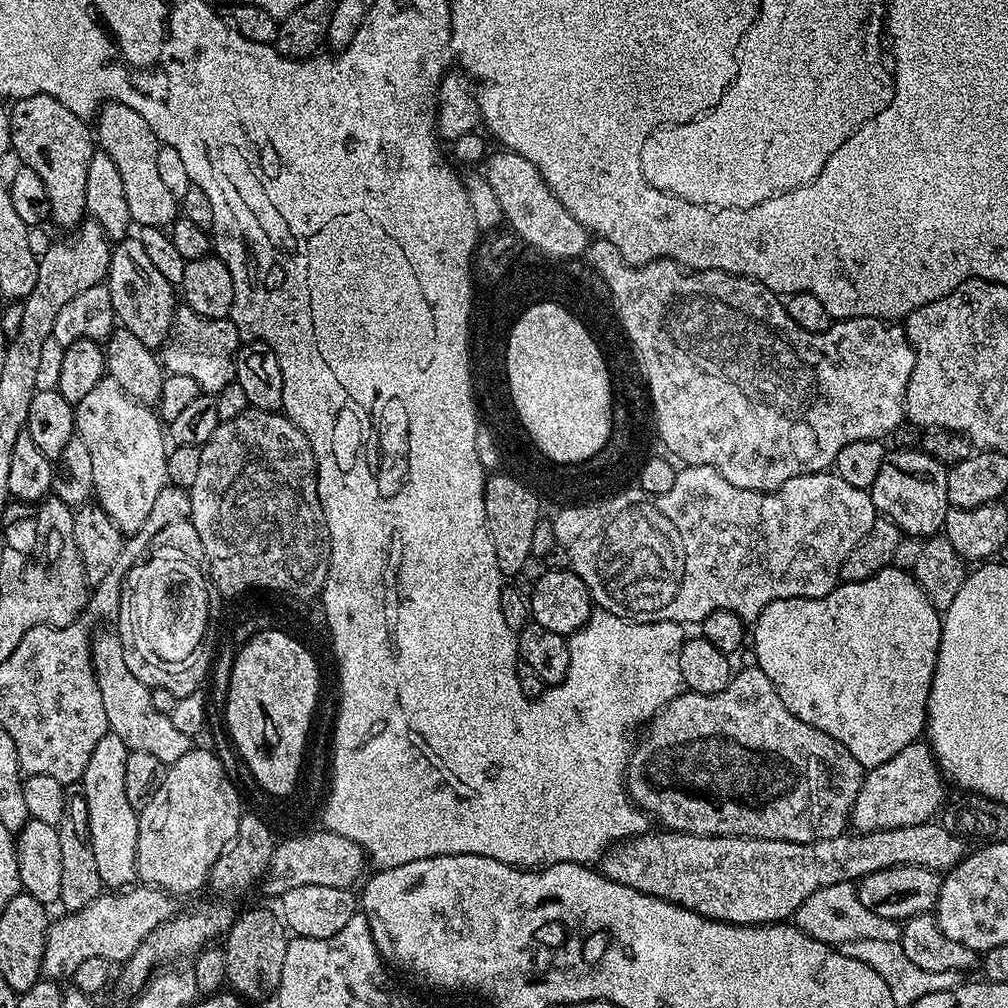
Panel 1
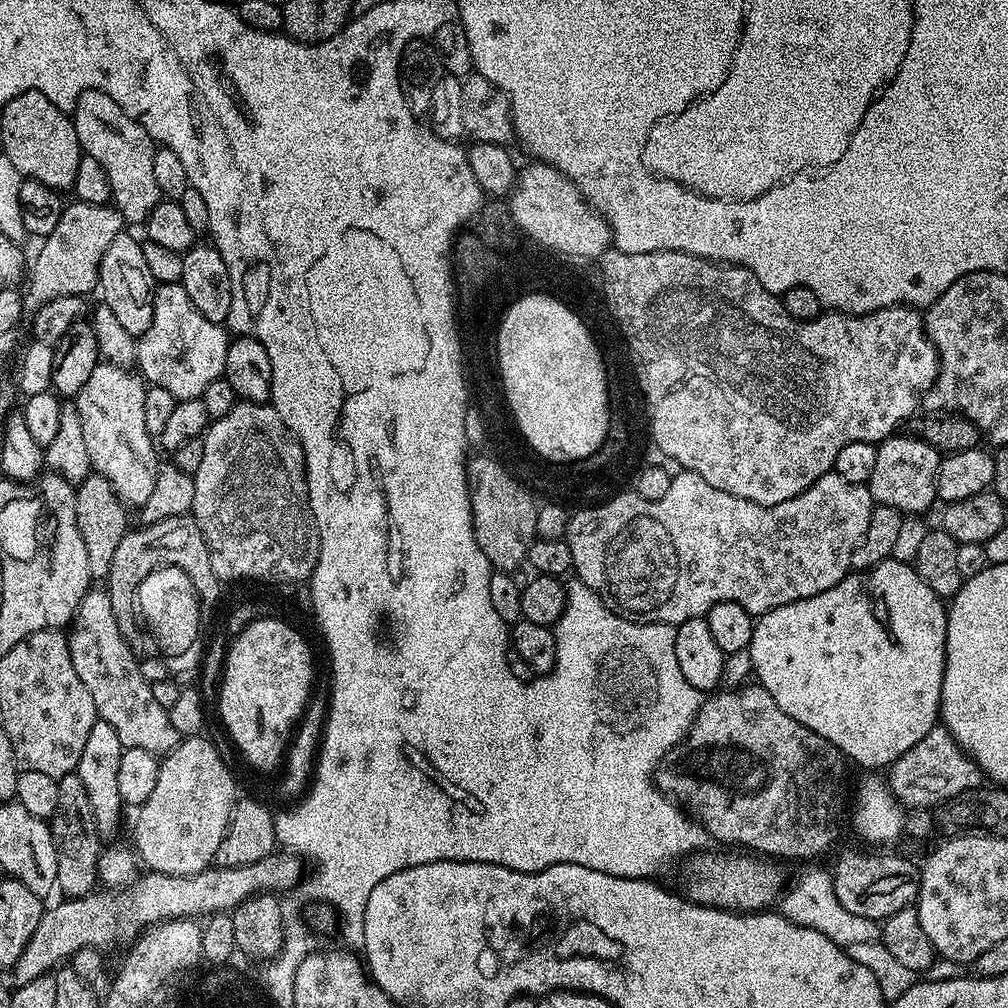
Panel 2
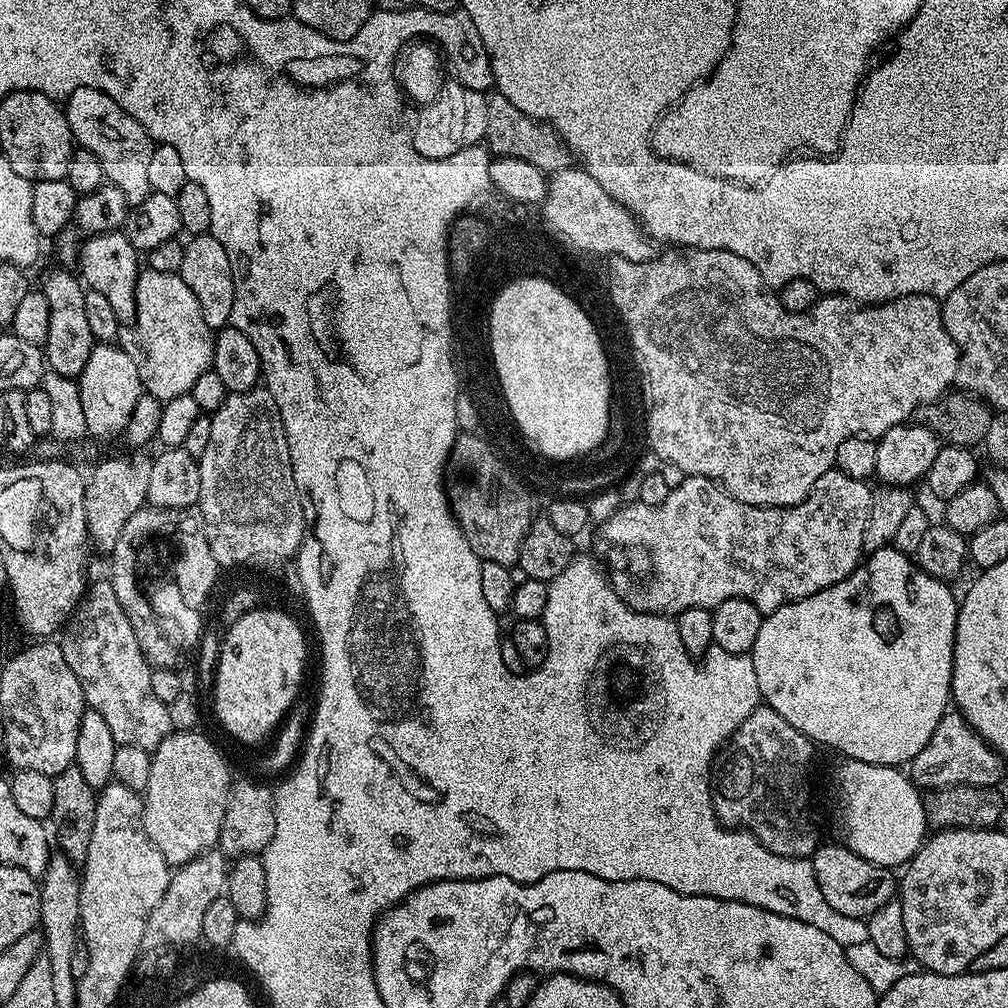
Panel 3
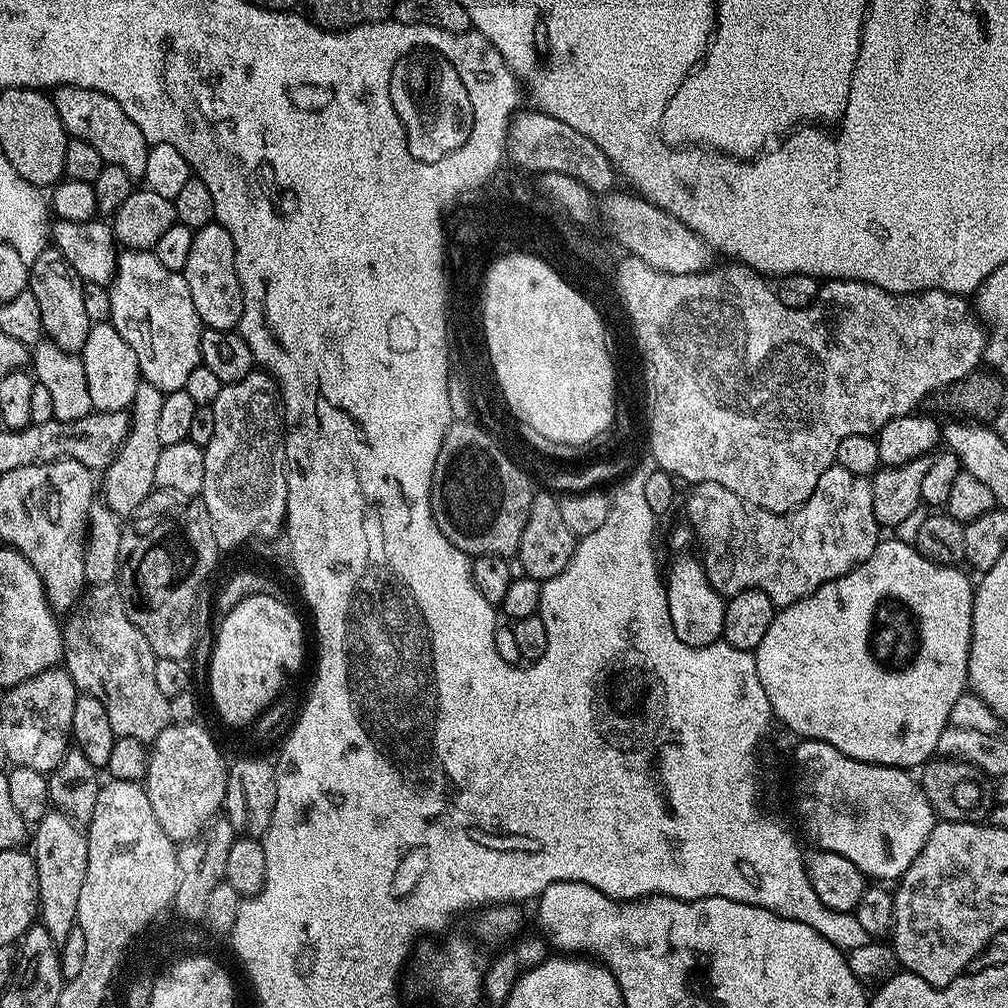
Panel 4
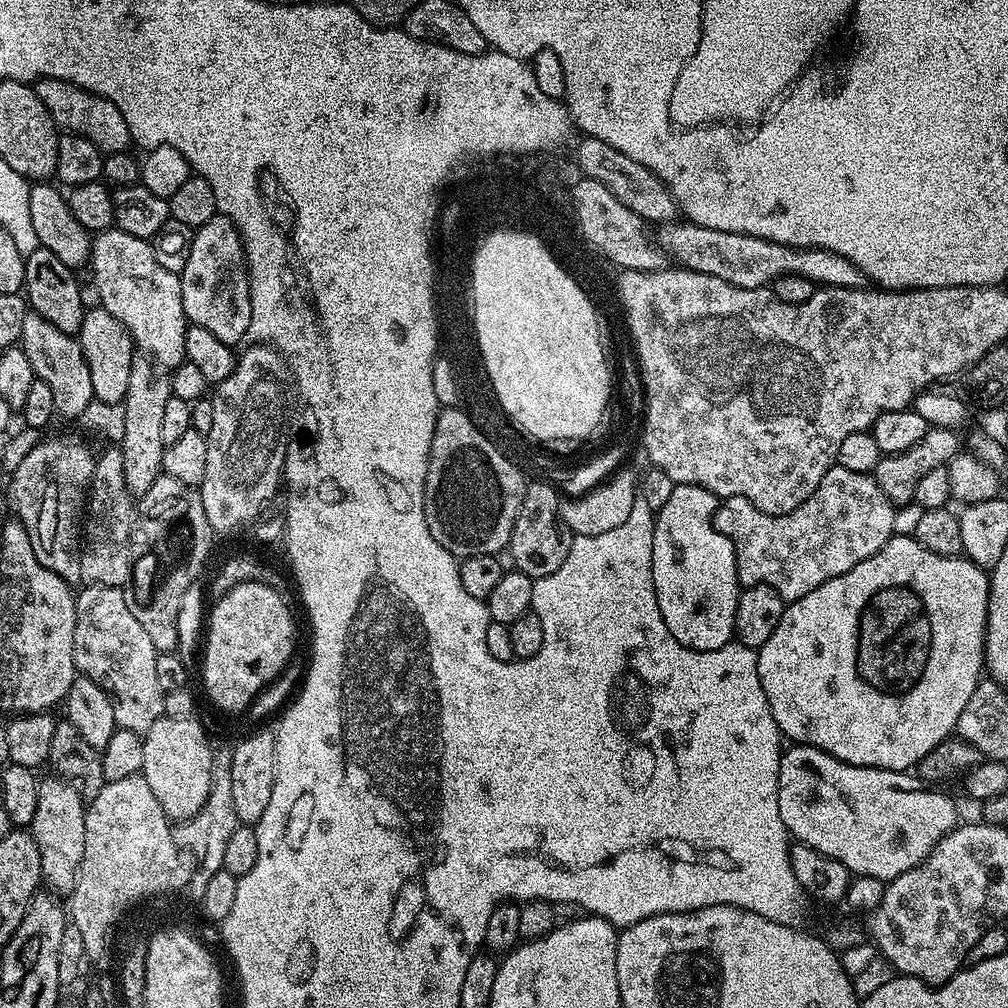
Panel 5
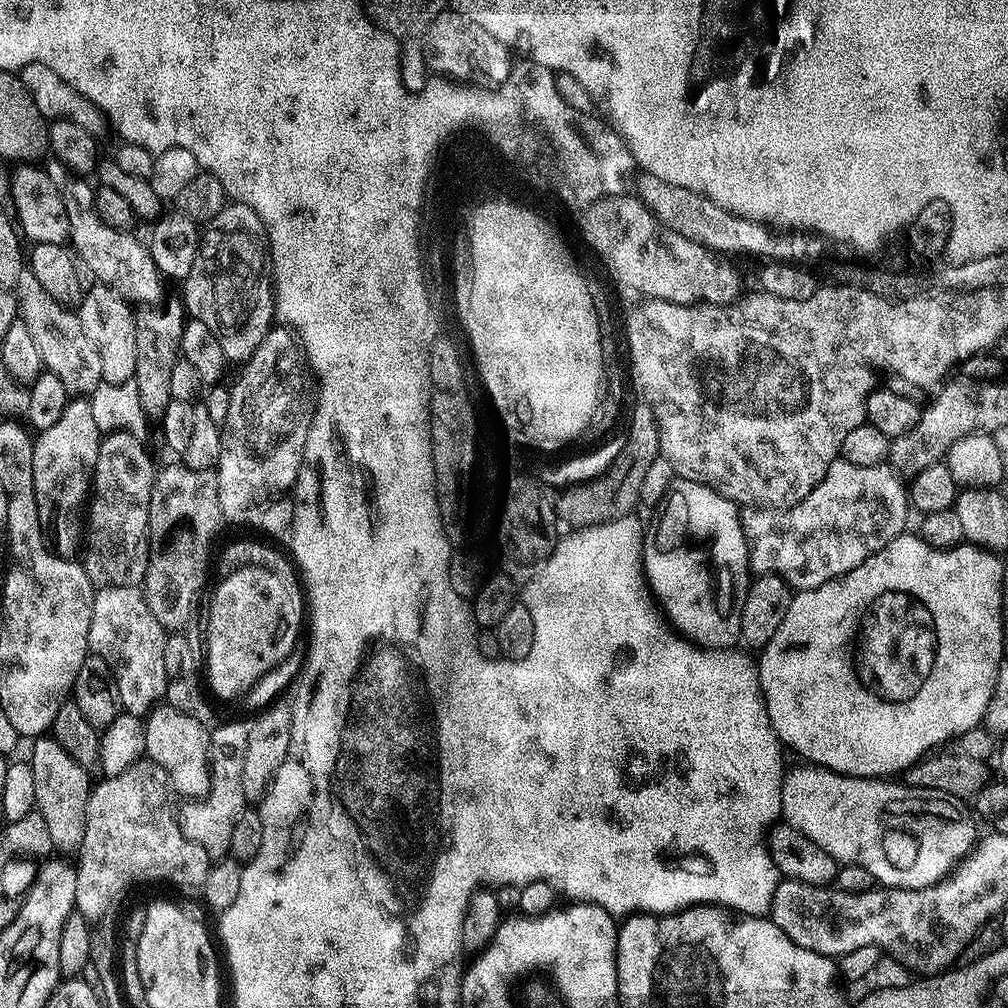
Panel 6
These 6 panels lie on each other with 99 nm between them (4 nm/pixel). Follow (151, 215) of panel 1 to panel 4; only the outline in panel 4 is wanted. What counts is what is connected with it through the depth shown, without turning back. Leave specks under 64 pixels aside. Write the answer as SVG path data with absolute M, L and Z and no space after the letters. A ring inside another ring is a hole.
M78 86L53 88L50 97L62 126L71 139L90 143L98 150L105 164L122 166L122 170L126 170L126 174L133 178L143 177L149 142L142 138L142 130L138 130L138 126L134 126L134 122L126 118L126 110L122 110L122 106L114 102L114 98L98 90L86 90Z

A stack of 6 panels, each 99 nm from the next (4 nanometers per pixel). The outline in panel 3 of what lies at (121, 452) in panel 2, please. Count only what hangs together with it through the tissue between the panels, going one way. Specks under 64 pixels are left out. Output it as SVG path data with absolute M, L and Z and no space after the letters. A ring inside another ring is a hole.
M100 342L95 345L86 361L84 373L78 377L80 393L82 394L82 411L86 414L86 426L88 427L88 436L117 436L123 433L128 419L134 414L134 406L142 394L142 385L138 366L134 366L134 358L126 354L124 349L112 342Z

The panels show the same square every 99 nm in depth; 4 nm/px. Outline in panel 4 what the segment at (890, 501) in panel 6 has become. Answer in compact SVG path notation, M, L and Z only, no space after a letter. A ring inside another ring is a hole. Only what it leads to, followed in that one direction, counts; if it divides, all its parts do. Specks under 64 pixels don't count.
M838 466L828 468L826 474L822 474L822 478L818 478L818 486L814 486L814 494L810 494L808 501L805 504L801 504L799 508L795 508L793 512L771 512L770 510L755 508L753 504L748 504L742 498L738 498L738 494L726 490L726 486L718 486L714 482L697 484L689 492L692 493L688 496L689 522L687 521L687 523L695 535L696 532L700 535L701 542L704 543L705 548L709 551L706 558L704 557L708 569L708 583L713 584L716 591L725 597L734 596L736 593L747 588L757 588L770 598L770 602L776 604L777 609L785 608L802 598L806 598L810 594L814 594L814 590L818 590L818 586L822 586L834 578L842 578L842 574L847 573L844 571L844 564L848 564L848 571L850 571L857 568L862 562L866 562L866 558L870 558L870 554L874 554L877 544L882 539L882 529L874 518L874 498L872 497L871 479L866 476L859 476L858 474L850 474L850 470L842 470ZM844 496L848 496L848 560L840 560L840 556L836 556L836 540L844 540L844 532L840 532L840 528L844 528Z

